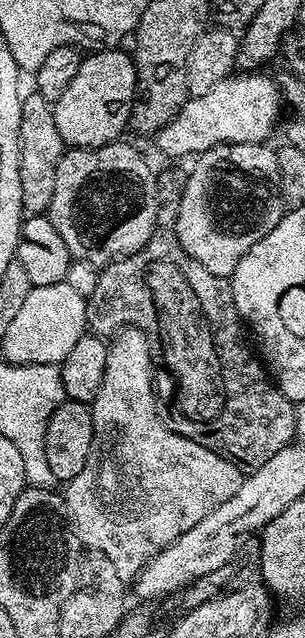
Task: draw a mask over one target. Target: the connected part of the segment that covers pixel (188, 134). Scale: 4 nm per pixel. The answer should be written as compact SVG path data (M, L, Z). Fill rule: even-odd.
M234 74L207 90L202 96L190 96L171 123L156 133L157 148L165 156L196 157L220 144L264 144L270 139L267 135L267 116L275 112L276 120L283 116L283 93L276 79L257 74Z

